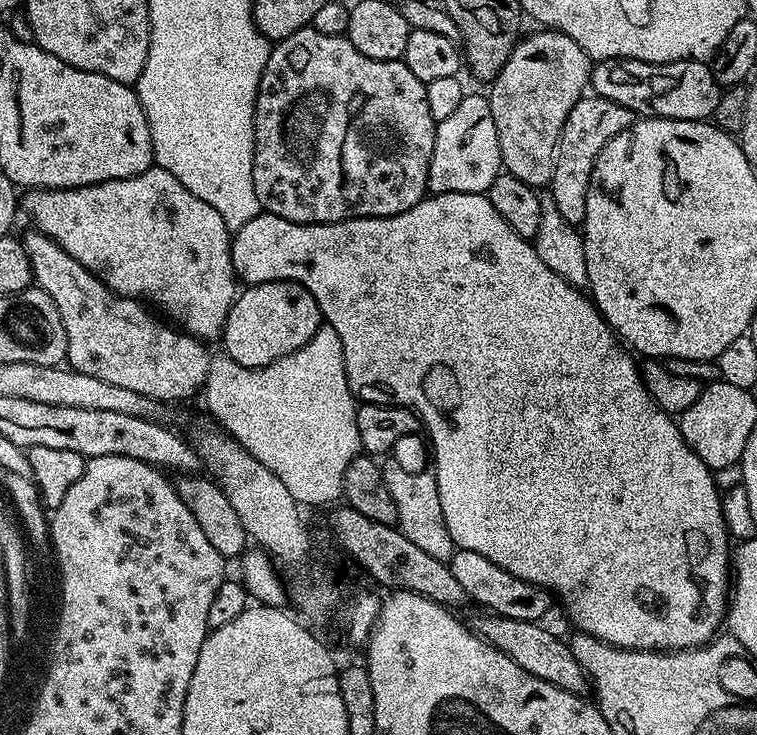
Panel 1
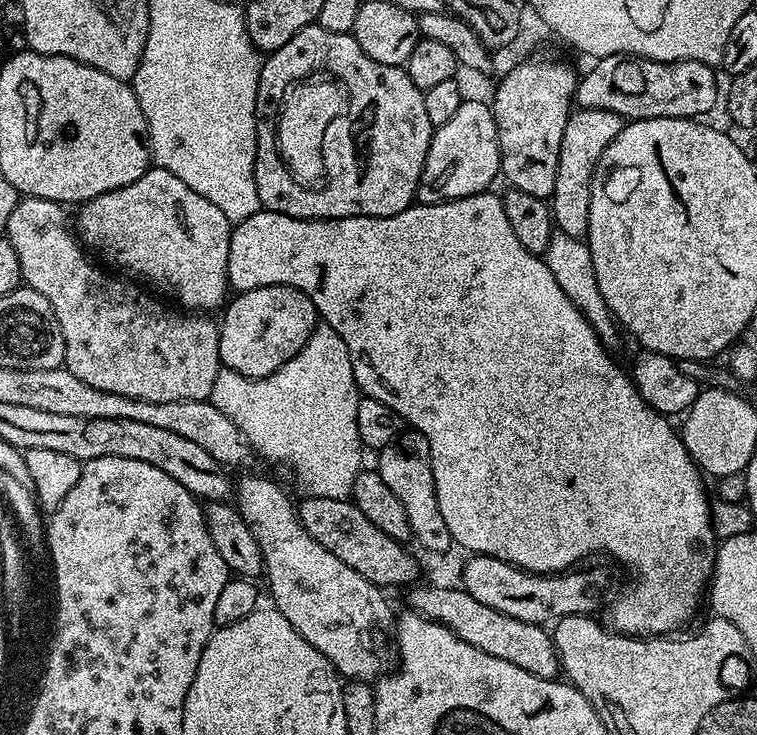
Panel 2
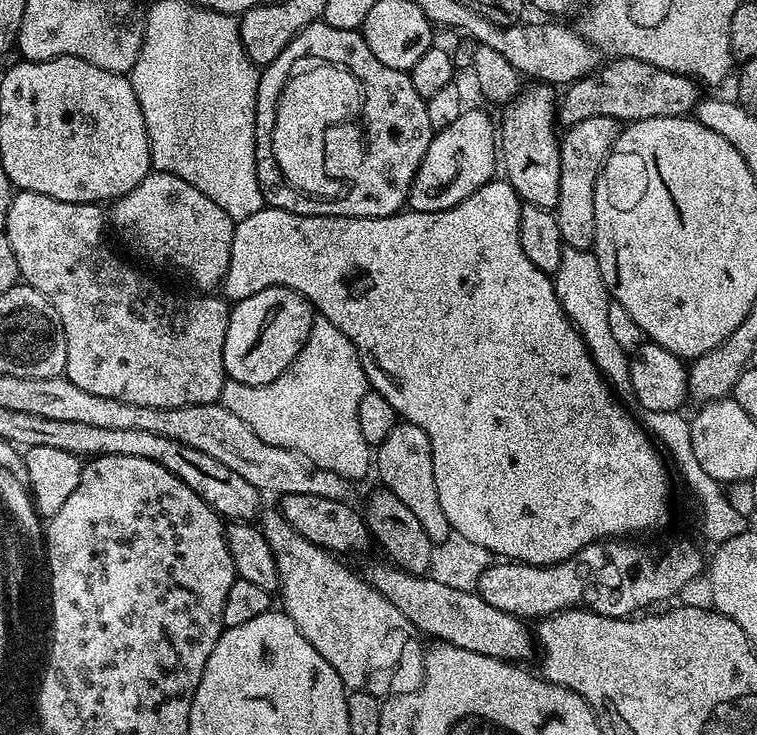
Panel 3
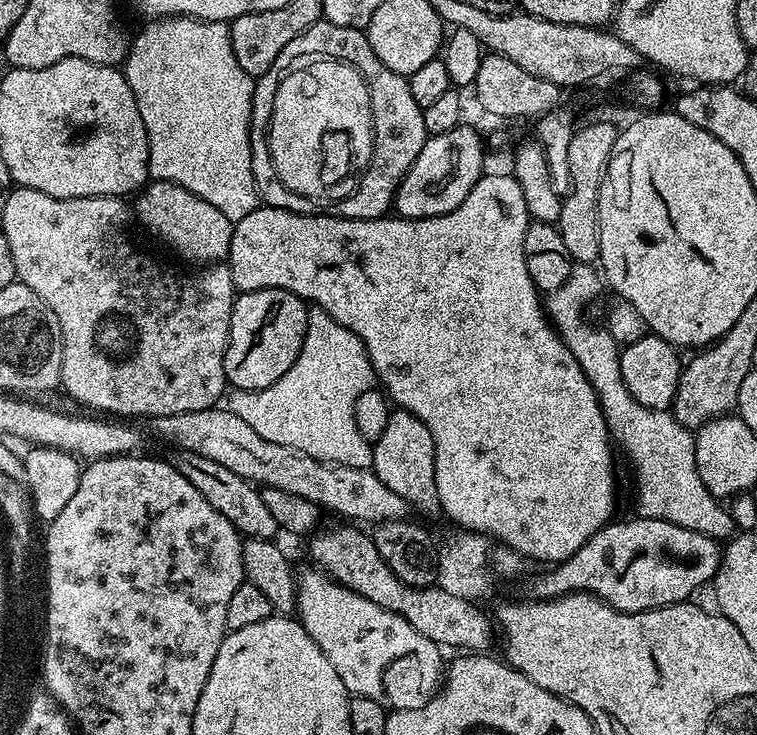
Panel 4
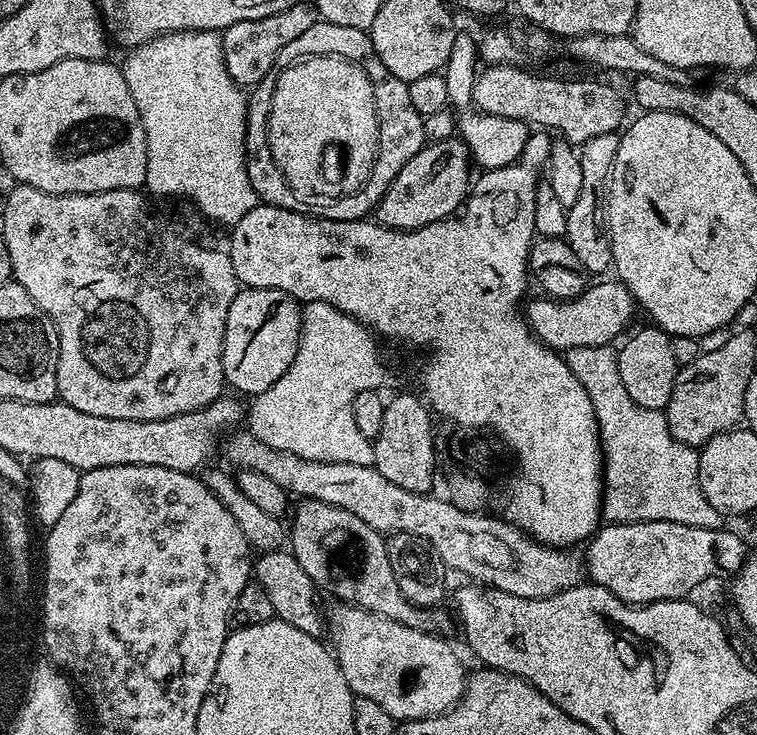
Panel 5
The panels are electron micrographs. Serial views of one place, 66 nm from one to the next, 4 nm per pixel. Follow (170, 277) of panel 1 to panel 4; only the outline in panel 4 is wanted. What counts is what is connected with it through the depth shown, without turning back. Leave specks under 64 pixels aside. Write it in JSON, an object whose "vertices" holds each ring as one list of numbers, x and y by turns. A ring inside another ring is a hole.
{"vertices":[[165,180,149,183,135,200,135,219,137,216,142,227,149,228,162,243,169,244,182,259,188,260,184,262,203,266,227,257,232,245,234,222,226,218,218,206,210,206,210,202,198,198,198,194,190,194,190,190]]}

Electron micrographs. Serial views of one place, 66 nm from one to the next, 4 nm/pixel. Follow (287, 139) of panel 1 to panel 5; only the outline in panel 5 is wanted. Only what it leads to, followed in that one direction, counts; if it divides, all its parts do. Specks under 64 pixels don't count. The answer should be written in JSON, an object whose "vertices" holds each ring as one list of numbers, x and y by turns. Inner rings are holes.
{"vertices":[[317,22,314,26,310,26,310,30,306,30,306,34,294,38,294,42,290,42,290,46,286,46,286,50,282,50,282,54,278,54,278,62,274,62,270,74,266,74,266,78,262,78,262,82,251,89,248,102,248,133,246,134,246,150,248,151,246,163,250,182,254,186,257,197,263,203,273,204,279,208,287,206,288,190,284,188,282,178,276,172,278,166,270,164,268,116,266,116,268,112,266,110,268,110,274,74,278,70,283,70,284,65,291,62,296,54,300,54,300,46,308,46,308,52,310,50,312,52,326,52,326,50,342,52,342,54,358,58,360,62,366,64,364,70,372,80,376,100,378,100,378,104,374,106,374,108,378,108,378,118,374,118,374,122,376,122,374,126,382,134,382,146,380,146,380,152,376,152,376,156,372,156,372,162,370,162,370,168,368,168,368,174,364,176,364,180,352,188,352,198,344,202,344,182,350,172,350,148,346,148,342,142,330,142,332,150,326,152,326,168,330,166,330,208,326,208,326,212,321,214,321,217,327,220,365,219,384,197,388,183,395,178,398,170,402,170,402,166,406,166,406,162,410,162,410,158,414,158,414,154,418,154,418,150,424,147,426,141,424,139,424,117,420,116,418,110,414,110,414,106,410,103,410,90,407,83,394,78,394,74,390,74,390,70,386,70,386,66,382,66,372,45,371,35,362,28]]}

